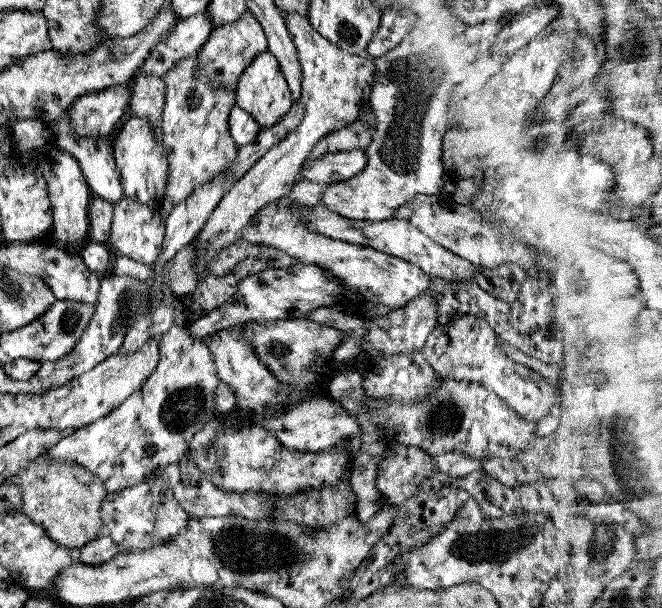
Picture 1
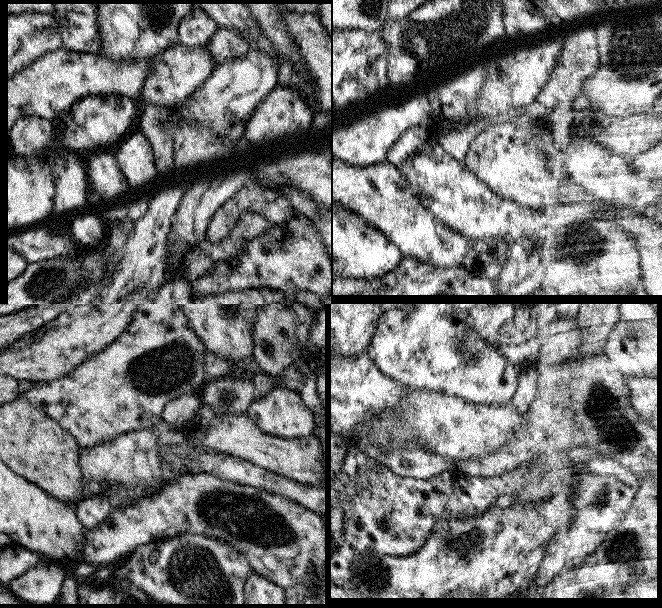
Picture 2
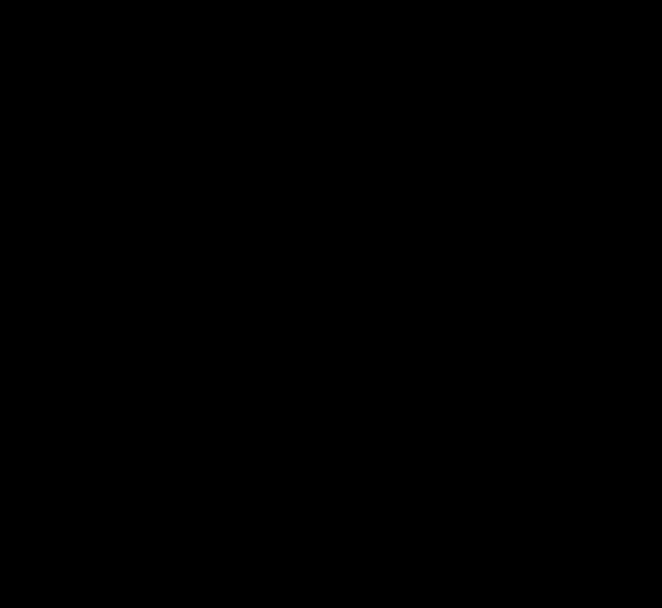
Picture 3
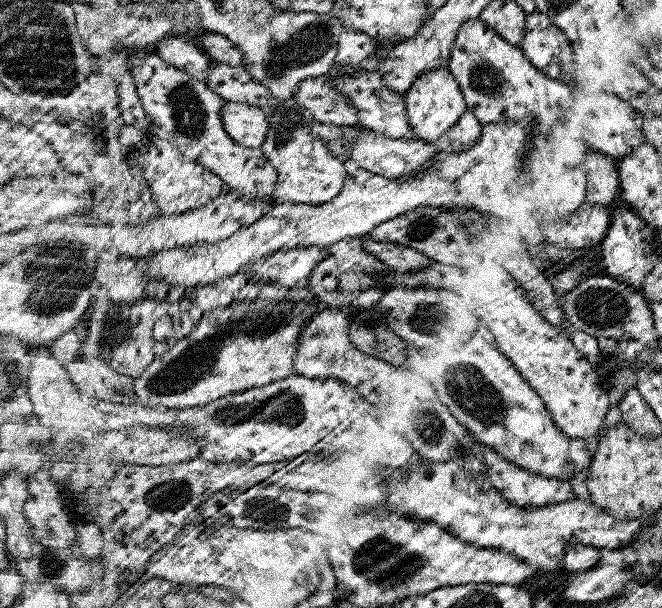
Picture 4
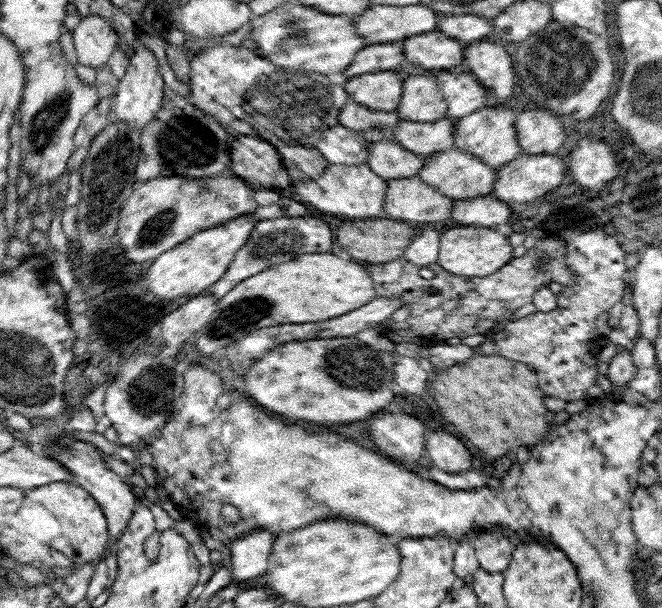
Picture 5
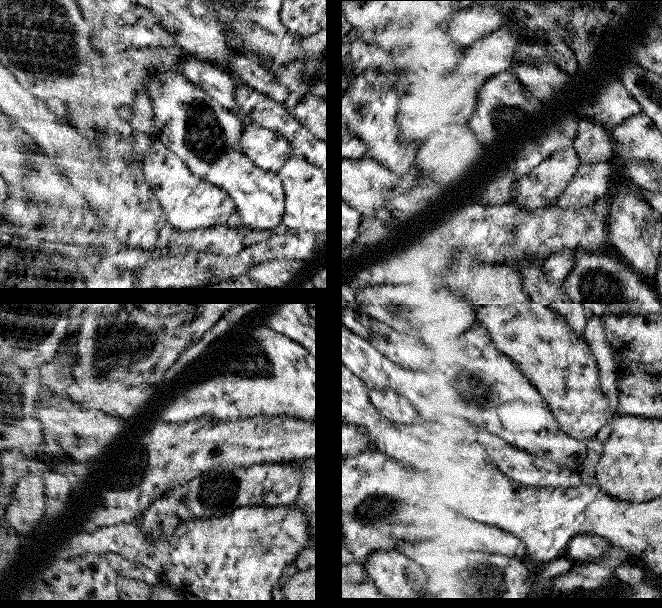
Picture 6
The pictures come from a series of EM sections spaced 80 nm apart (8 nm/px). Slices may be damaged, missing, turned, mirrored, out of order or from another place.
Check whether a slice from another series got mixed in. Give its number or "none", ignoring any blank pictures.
5

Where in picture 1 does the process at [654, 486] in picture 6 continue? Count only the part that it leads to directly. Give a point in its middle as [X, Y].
[66, 500]

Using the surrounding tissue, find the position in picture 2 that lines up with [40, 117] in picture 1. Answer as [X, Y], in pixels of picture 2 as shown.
[51, 115]

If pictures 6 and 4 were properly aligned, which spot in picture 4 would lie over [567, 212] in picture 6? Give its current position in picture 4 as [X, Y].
[574, 243]

